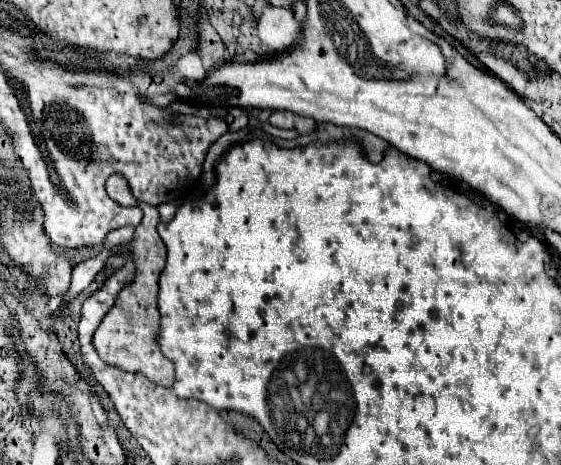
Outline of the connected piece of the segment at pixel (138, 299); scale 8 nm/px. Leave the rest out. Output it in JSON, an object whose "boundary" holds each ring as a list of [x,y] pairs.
{"boundary":[[[137,200],[137,206],[143,210],[143,220],[135,228],[135,234],[131,242],[127,244],[125,252],[117,252],[115,256],[119,260],[133,260],[135,262],[135,276],[131,282],[123,286],[123,290],[117,296],[115,306],[105,314],[101,324],[95,330],[93,336],[93,348],[111,366],[117,366],[125,372],[141,372],[147,376],[151,382],[159,386],[173,386],[175,380],[175,368],[173,362],[169,362],[155,340],[157,330],[159,330],[159,310],[157,310],[157,280],[159,274],[165,266],[167,258],[167,246],[163,244],[161,236],[157,234],[157,224],[159,224],[159,212],[155,206],[149,206],[141,200]]]}

